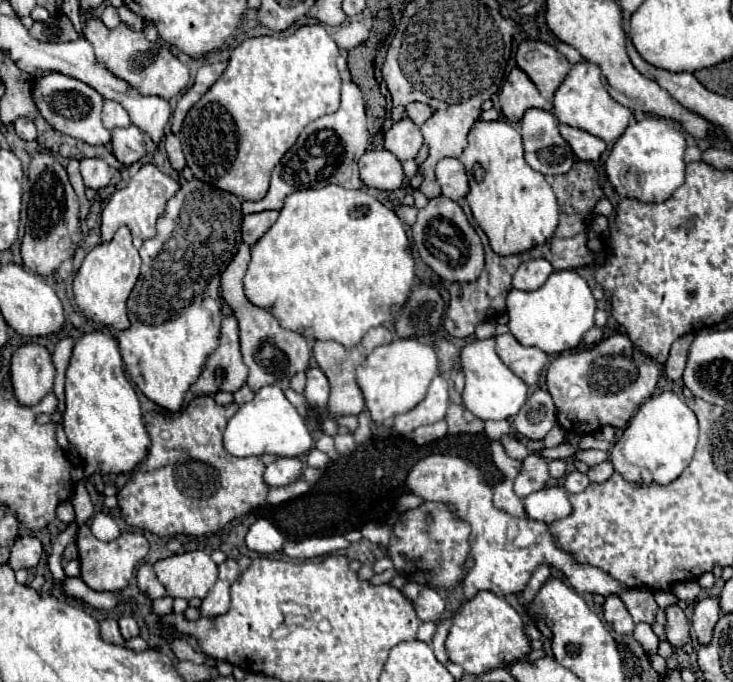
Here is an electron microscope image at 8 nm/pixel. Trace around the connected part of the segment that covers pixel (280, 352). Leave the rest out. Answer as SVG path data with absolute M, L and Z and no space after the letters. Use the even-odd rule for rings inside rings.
M242 243L238 253L234 255L232 263L226 267L226 271L220 277L220 291L224 301L230 305L230 309L234 311L234 317L238 319L240 325L240 349L242 349L242 359L246 363L246 367L250 369L248 375L248 385L252 387L252 391L258 391L264 385L278 385L282 389L288 389L290 377L298 371L306 371L308 363L310 363L310 347L306 337L302 337L300 333L294 333L290 329L282 329L278 319L262 307L256 307L254 303L248 303L246 295L244 295L244 287L242 287L242 277L246 273L248 267L248 253L250 253L250 245ZM274 347L274 355L266 355L264 349Z

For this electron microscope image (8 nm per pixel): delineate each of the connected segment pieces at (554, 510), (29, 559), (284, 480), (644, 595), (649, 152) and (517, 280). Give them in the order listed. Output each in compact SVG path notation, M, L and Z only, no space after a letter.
M560 485L540 489L540 491L534 491L528 497L524 497L524 509L526 509L528 519L544 521L544 523L552 523L552 521L568 517L572 513L568 493Z
M24 535L24 537L18 537L14 547L12 547L12 553L10 553L10 561L8 565L18 571L18 569L30 569L30 567L36 567L38 561L42 557L42 543L38 537L34 535Z
M276 457L274 463L270 463L264 471L264 481L268 487L284 487L290 481L296 481L302 477L304 463L300 457Z
M626 589L620 593L620 599L624 601L628 613L632 615L634 623L654 623L656 621L656 611L658 605L654 601L654 595L650 591L640 591L640 589Z
M648 117L626 127L626 131L614 143L604 163L604 171L620 197L638 199L642 203L666 201L684 183L684 149L686 139L680 129L676 129L666 119Z
M546 259L524 261L512 277L512 287L522 291L534 291L546 283L552 273L552 265Z

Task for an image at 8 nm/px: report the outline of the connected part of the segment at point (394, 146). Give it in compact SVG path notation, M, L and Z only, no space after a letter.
M402 119L390 127L390 131L384 135L384 149L394 153L398 161L414 159L416 153L422 147L422 133L420 129L410 121Z

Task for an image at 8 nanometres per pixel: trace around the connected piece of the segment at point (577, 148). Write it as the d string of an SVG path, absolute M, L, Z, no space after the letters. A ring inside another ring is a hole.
M560 123L558 129L560 129L562 137L568 141L568 145L572 147L572 151L576 153L576 157L582 161L598 161L606 149L606 143L602 139L598 139L582 129L574 129L564 123Z

